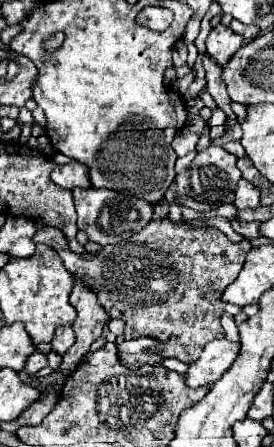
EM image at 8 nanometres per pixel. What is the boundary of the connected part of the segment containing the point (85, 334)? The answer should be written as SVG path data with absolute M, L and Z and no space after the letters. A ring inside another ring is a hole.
M74 278L74 286L70 292L70 304L76 308L78 318L74 320L72 328L76 332L74 346L64 354L64 360L60 364L60 370L74 370L82 356L88 352L94 340L98 340L104 332L104 326L108 324L110 316L106 310L102 310L102 304L98 302L98 294L86 286L84 278Z

